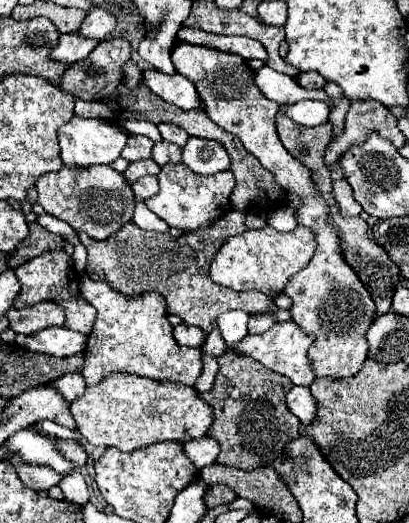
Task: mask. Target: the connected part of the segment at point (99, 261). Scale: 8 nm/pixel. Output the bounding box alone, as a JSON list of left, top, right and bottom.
[77,211,291,337]

